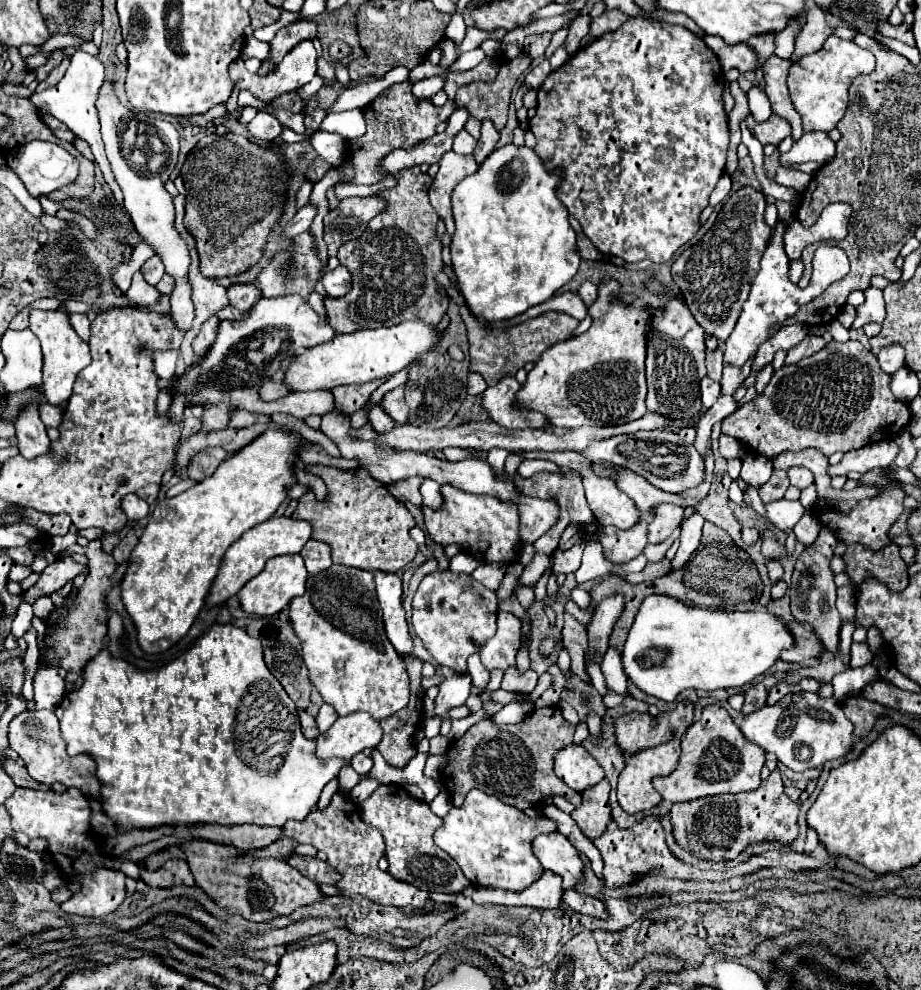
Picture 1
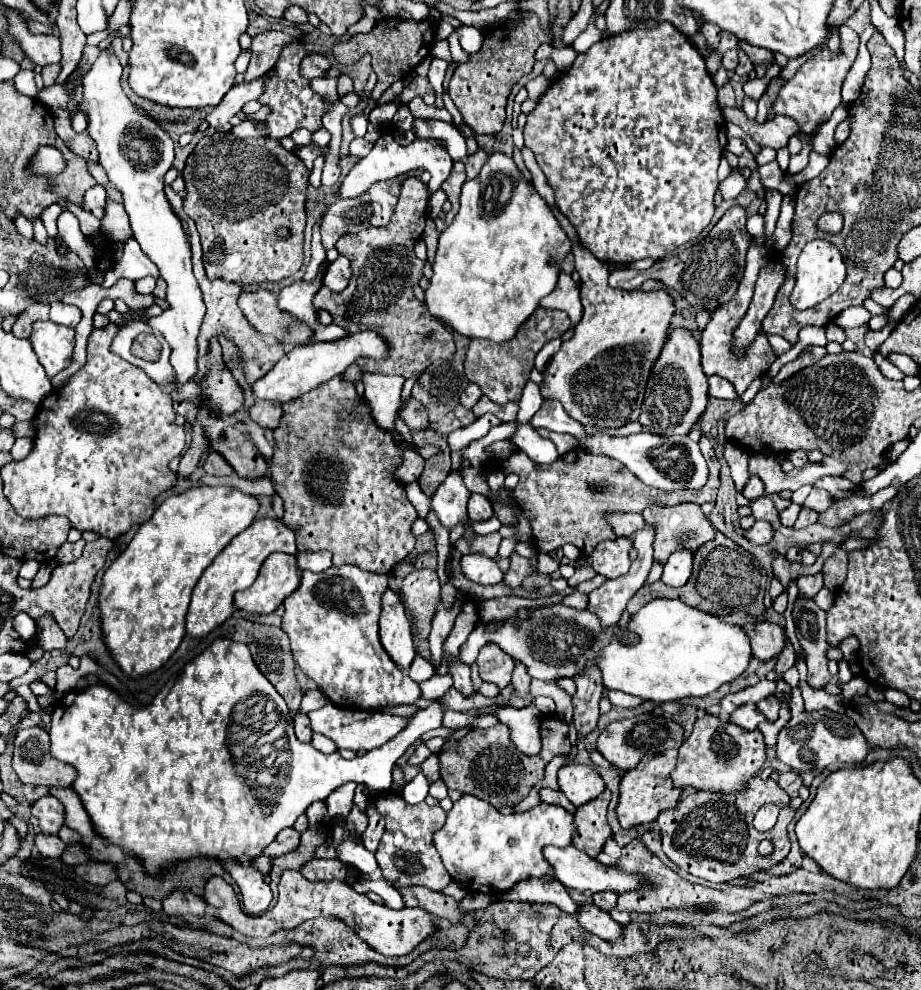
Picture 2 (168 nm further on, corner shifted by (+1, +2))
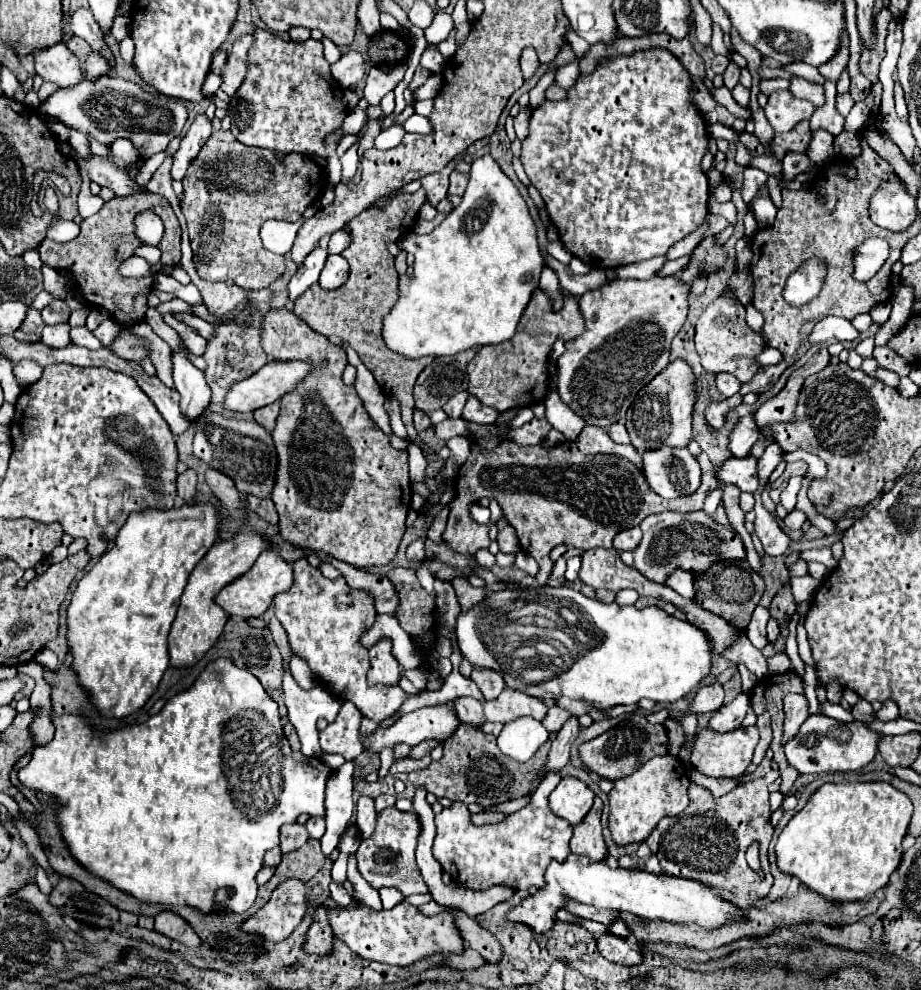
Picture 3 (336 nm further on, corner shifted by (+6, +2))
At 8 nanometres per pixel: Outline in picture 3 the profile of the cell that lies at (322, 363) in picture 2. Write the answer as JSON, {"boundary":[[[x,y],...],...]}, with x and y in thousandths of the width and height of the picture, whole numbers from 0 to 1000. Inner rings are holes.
{"boundary":[[[291,366],[271,382],[252,388],[243,402],[243,412],[250,416],[276,416],[289,408],[304,404],[311,396],[334,380],[337,368],[332,366]]]}

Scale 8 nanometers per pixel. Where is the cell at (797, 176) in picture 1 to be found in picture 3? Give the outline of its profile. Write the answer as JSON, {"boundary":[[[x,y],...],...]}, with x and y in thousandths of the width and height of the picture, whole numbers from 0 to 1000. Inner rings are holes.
{"boundary":[[[780,299],[767,313],[764,317],[760,319],[758,327],[756,327],[756,356],[760,358],[760,364],[762,364],[762,370],[773,376],[773,378],[780,378],[780,376],[793,376],[797,378],[806,388],[812,386],[821,374],[825,372],[821,366],[819,366],[819,360],[827,356],[830,352],[830,345],[825,341],[823,335],[819,335],[814,329],[808,323],[808,309],[793,301],[793,299]]]}

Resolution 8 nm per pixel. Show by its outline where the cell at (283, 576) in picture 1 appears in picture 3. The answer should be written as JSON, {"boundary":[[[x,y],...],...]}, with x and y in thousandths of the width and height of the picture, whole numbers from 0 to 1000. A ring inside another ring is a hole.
{"boundary":[[[291,554],[287,556],[280,566],[276,568],[276,572],[263,580],[263,584],[250,588],[237,602],[235,602],[235,610],[243,614],[245,620],[252,622],[261,622],[261,624],[280,624],[284,622],[291,612],[295,610],[295,604],[302,598],[311,598],[317,592],[317,572],[313,568],[308,568],[300,556]]]}

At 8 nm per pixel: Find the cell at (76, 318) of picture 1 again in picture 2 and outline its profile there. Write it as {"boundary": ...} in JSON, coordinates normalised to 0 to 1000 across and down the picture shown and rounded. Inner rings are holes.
{"boundary":[[[60,305],[60,307],[55,307],[55,323],[62,327],[81,331],[88,325],[88,313],[84,309]]]}

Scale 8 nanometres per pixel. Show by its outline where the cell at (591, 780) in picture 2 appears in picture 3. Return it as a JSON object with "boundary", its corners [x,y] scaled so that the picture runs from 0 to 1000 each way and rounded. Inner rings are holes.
{"boundary":[[[610,786],[610,790],[595,804],[597,818],[619,834],[625,834],[634,828],[643,816],[643,810],[645,800],[628,786]]]}

